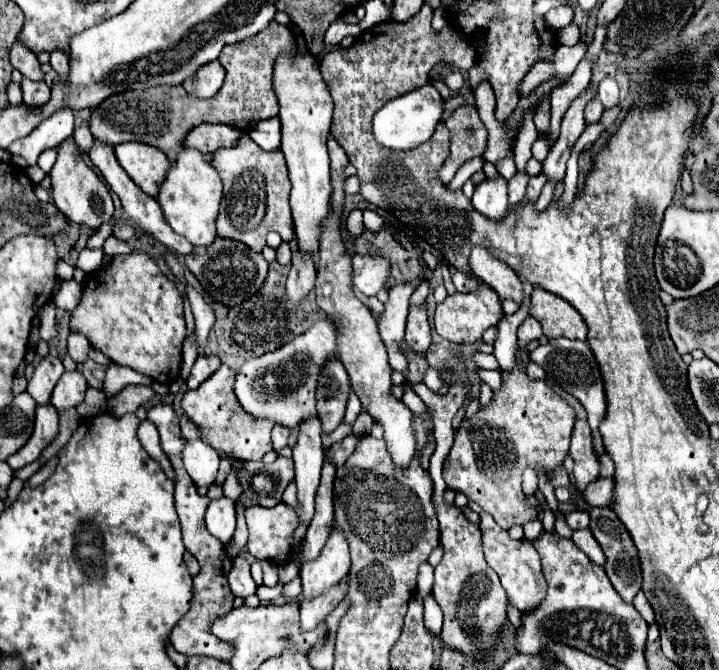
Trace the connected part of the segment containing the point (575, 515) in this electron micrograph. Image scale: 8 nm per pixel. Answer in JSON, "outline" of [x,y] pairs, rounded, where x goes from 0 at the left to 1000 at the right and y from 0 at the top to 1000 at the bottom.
{"outline":[[[800,760],[800,763],[789,766],[786,775],[789,775],[789,784],[791,784],[794,790],[811,790],[811,787],[819,787],[819,769],[816,769],[816,763]]]}

